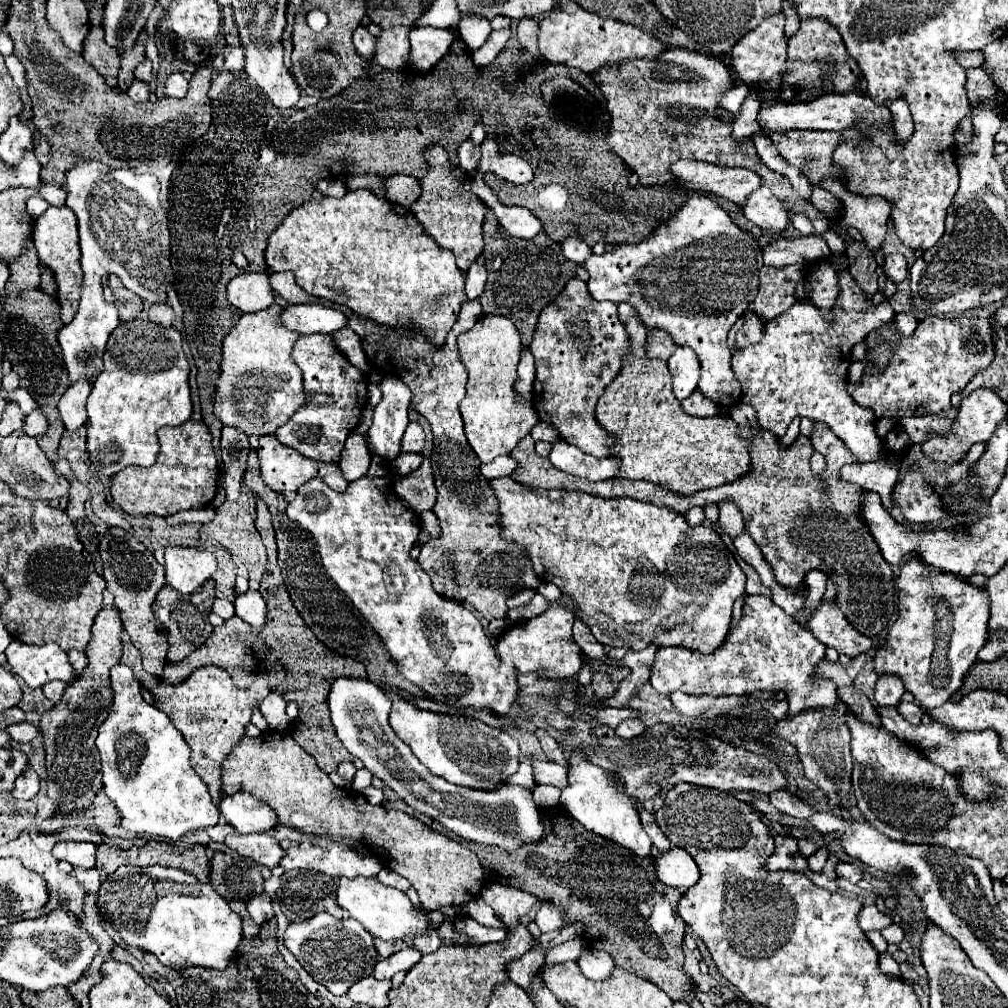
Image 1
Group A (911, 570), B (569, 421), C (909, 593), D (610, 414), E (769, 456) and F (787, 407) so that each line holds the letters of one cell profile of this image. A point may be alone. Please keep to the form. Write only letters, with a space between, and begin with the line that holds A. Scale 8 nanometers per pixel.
A C
B
D
E
F

